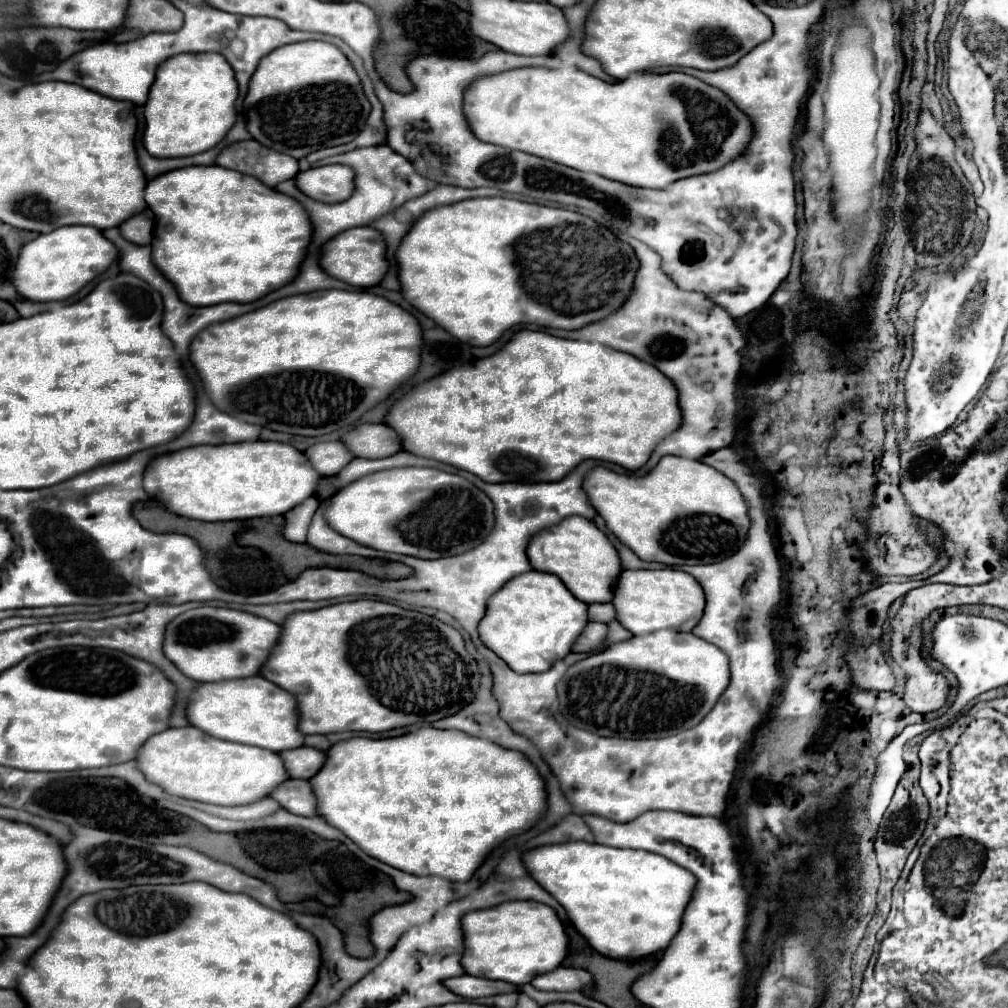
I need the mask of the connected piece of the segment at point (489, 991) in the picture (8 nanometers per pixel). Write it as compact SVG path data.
M463 974L459 978L449 978L443 984L447 984L447 988L451 992L455 992L463 998L483 998L483 996L519 992L519 988L509 982L493 982L493 980L477 978L477 976L469 976L469 974Z

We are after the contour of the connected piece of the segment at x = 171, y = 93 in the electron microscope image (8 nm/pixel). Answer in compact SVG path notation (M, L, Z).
M215 52L205 54L177 54L177 58L169 58L161 70L157 70L155 84L151 86L147 104L145 104L145 134L143 144L151 156L157 158L181 158L181 156L195 156L215 148L227 132L237 122L237 102L239 90L233 68L229 62Z

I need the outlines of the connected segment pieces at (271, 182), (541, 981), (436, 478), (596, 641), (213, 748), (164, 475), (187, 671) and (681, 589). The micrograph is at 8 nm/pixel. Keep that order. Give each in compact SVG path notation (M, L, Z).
M243 140L227 146L219 154L217 164L255 176L271 188L279 182L295 178L295 174L299 172L297 160L293 156L269 150L267 146L261 146L257 140Z
M559 966L553 970L553 974L541 974L537 976L531 986L537 990L547 990L547 992L571 992L571 990L583 990L593 984L593 978L587 970L581 968L565 968Z
M393 468L359 478L333 494L325 518L329 518L329 526L355 542L381 552L397 552L415 558L445 558L469 552L491 534L495 524L493 502L483 490L457 474L447 474L437 468Z
M589 622L585 632L577 638L573 652L593 652L605 642L605 638L607 638L607 626L597 624L597 622Z
M195 726L173 728L165 730L165 734L157 734L157 738L145 742L145 750L141 750L141 758L137 758L137 762L147 780L173 796L217 806L249 806L269 798L271 794L271 798L275 798L285 810L293 814L319 816L311 782L295 778L289 780L285 762L277 752L235 744L229 740L217 740Z
M237 442L221 446L195 446L165 454L145 470L145 490L161 500L171 512L205 522L227 522L227 520L249 520L261 516L279 516L303 504L307 498L317 494L321 474L313 470L309 458L283 442Z
M201 606L195 610L187 610L185 614L179 614L165 632L165 656L189 678L197 682L225 682L225 680L239 680L239 678L251 678L261 674L261 666L267 662L271 650L279 644L283 626L233 608L213 608L213 606Z
M623 570L613 606L621 626L625 626L633 636L651 634L657 630L691 632L703 616L705 592L691 574L681 570Z

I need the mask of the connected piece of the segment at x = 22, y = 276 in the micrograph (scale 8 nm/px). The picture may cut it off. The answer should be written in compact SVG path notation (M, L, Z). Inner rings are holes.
M65 226L53 234L41 234L33 242L25 244L17 270L13 272L13 284L17 292L31 302L51 302L75 296L91 280L109 270L119 258L117 246L93 226Z

